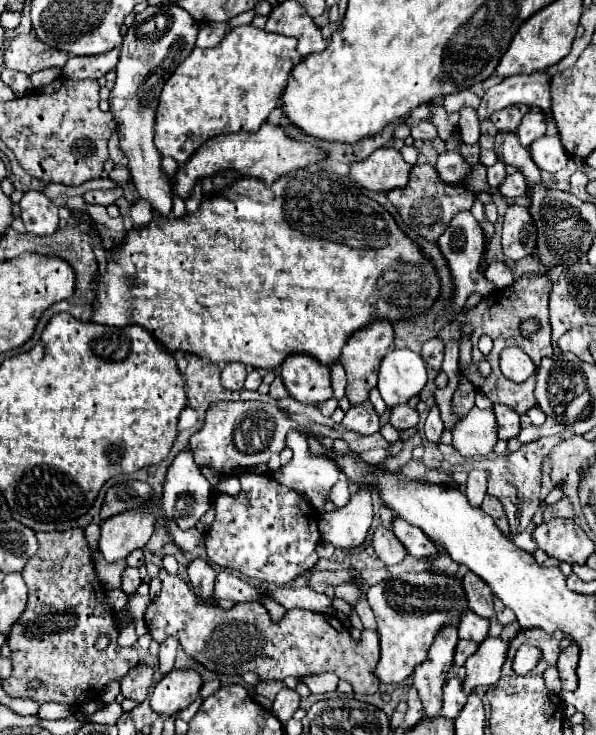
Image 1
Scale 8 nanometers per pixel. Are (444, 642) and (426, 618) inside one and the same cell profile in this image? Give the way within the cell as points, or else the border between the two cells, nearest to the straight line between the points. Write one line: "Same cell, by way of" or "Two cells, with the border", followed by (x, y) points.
Two cells, with the border (412, 675), (415, 667), (426, 661), (430, 646), (433, 644), (437, 633), (445, 625), (457, 623)

